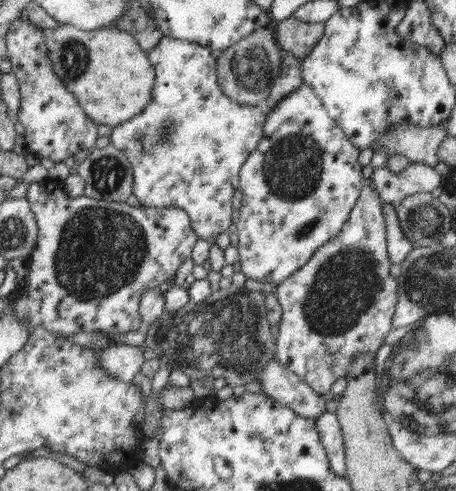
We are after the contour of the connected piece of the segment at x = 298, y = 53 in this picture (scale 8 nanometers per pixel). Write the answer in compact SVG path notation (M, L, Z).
M294 16L272 25L280 48L298 59L310 54L313 46L323 37L325 27L325 23L302 22Z

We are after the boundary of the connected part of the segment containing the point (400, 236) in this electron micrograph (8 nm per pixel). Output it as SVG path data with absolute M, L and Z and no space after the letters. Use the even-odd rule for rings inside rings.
M382 204L382 214L387 228L387 251L391 264L402 264L413 249L411 242L400 228L397 215L392 204Z

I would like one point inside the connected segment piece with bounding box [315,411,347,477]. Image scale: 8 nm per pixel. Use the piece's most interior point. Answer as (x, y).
(327, 424)

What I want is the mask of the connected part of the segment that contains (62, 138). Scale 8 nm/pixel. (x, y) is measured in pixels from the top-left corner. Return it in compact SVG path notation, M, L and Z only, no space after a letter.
M22 19L12 21L5 34L5 43L12 63L11 72L20 85L22 99L17 118L24 127L27 152L58 163L70 162L76 153L94 149L99 139L99 126L86 117L74 94L68 92L60 78L52 72L43 29Z

